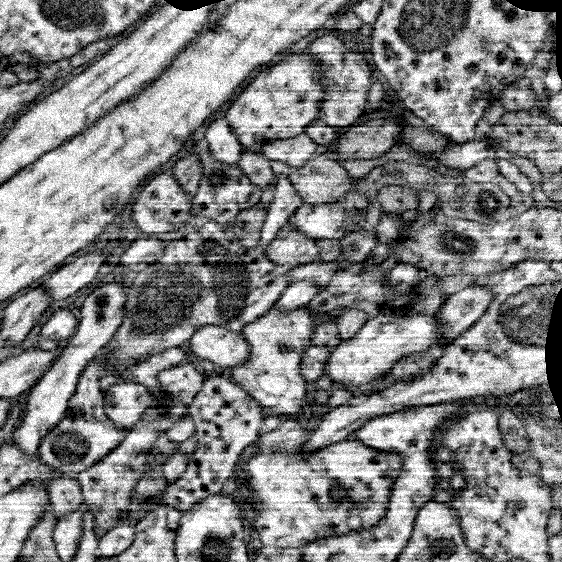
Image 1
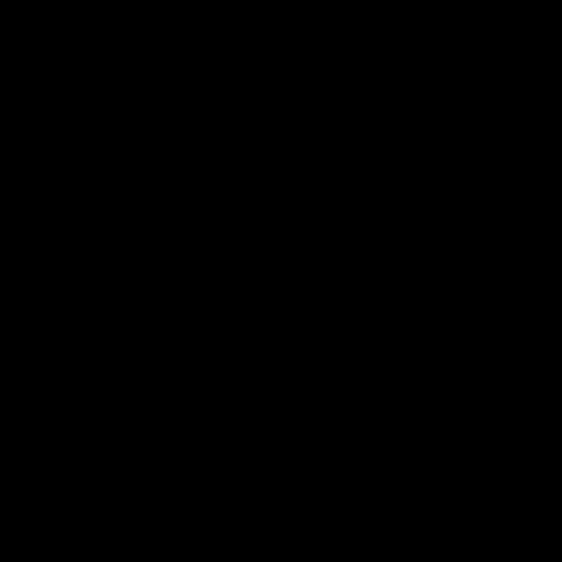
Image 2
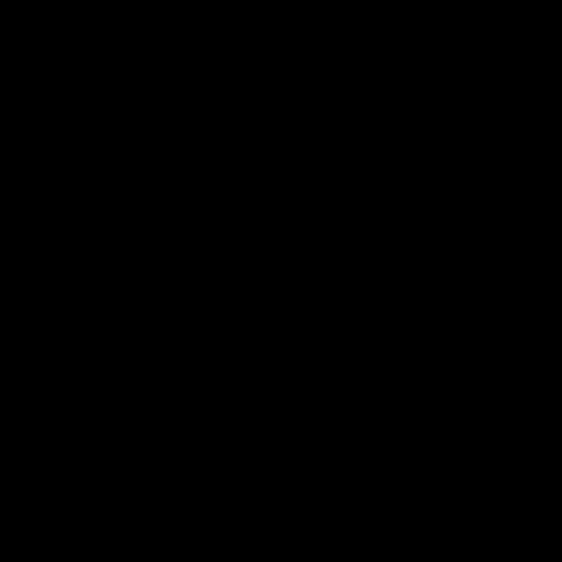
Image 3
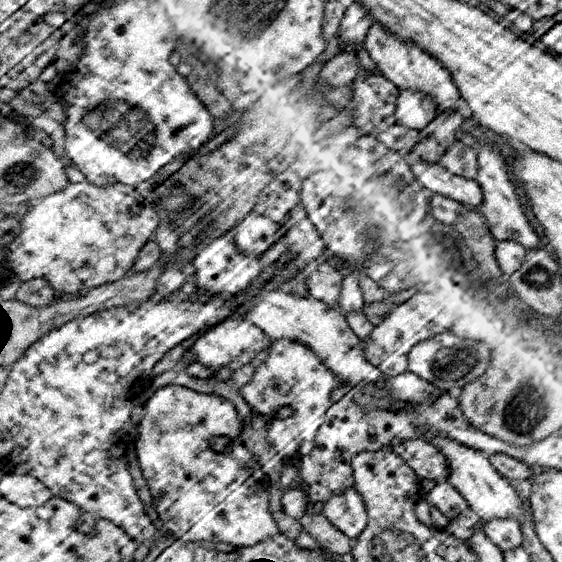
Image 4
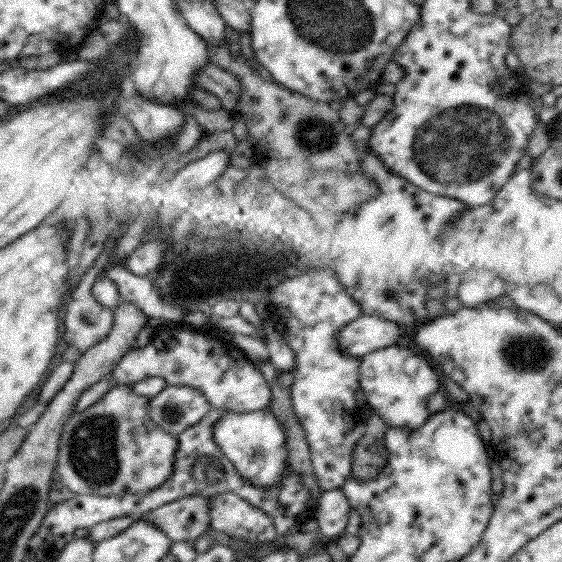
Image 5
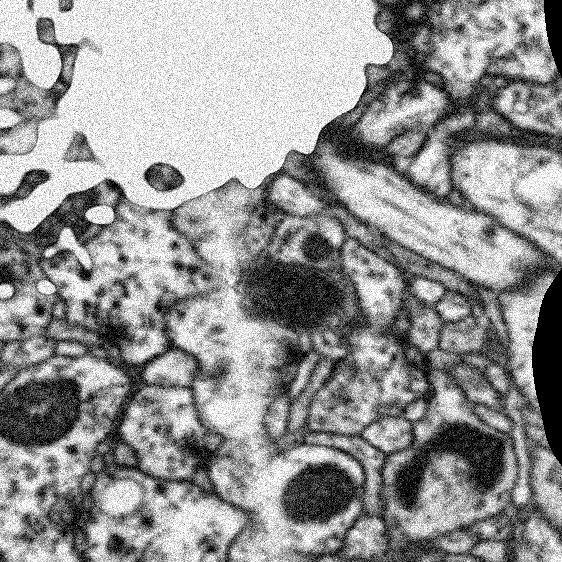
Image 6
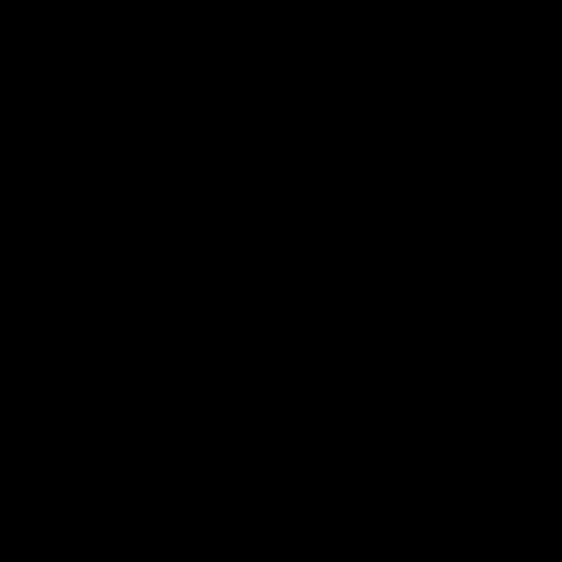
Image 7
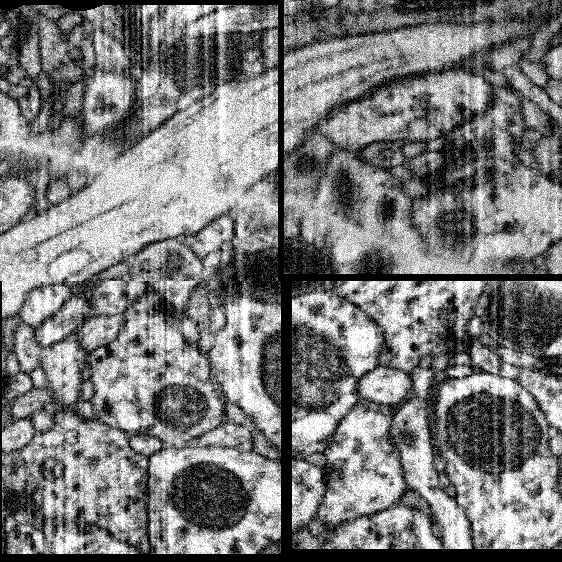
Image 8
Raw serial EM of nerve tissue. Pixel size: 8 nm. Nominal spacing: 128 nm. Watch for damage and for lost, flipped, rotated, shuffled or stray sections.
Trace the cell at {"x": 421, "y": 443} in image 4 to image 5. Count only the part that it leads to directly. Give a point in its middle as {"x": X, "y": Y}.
{"x": 185, "y": 520}

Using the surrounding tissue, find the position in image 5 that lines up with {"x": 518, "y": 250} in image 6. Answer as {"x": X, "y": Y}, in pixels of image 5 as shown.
{"x": 27, "y": 241}

